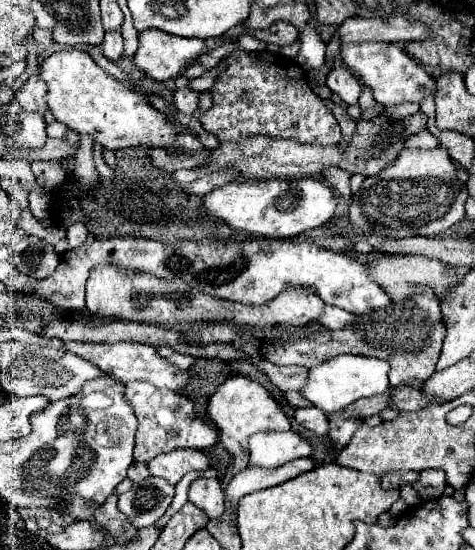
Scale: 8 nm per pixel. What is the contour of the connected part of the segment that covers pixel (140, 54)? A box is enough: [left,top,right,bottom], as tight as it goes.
[134,29,206,81]

